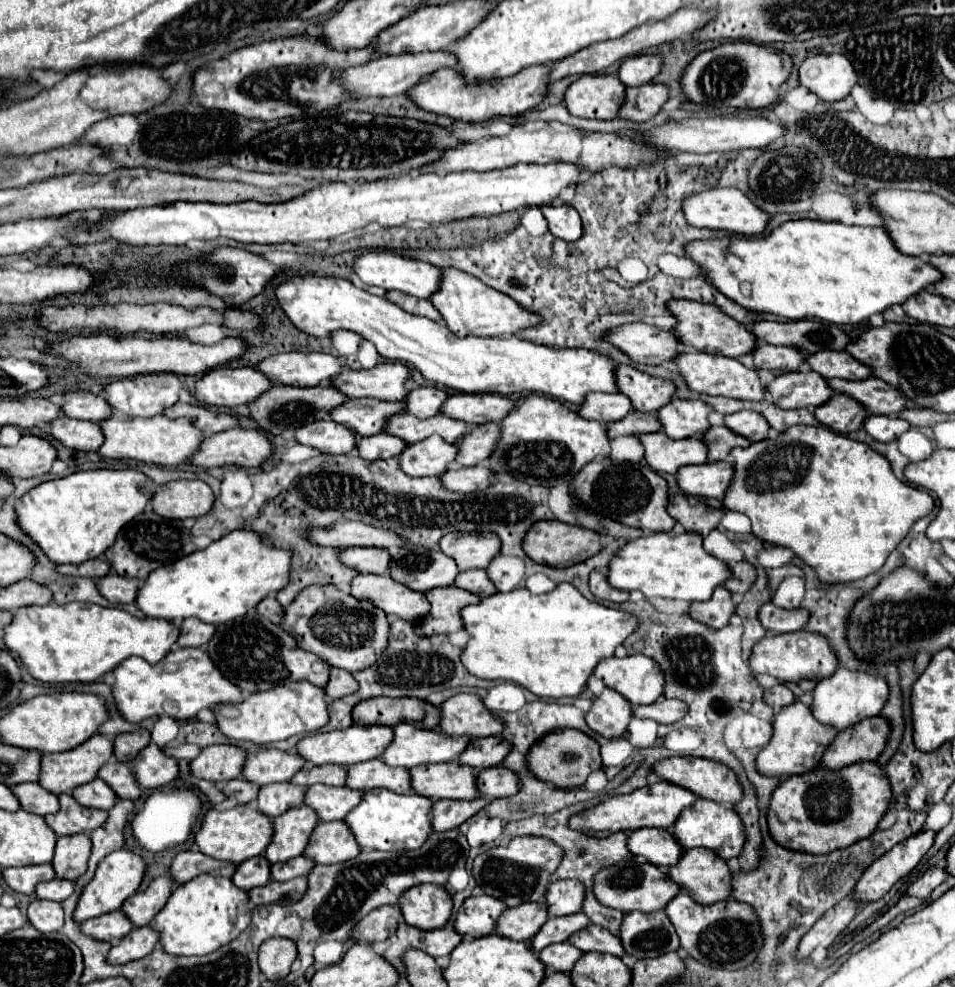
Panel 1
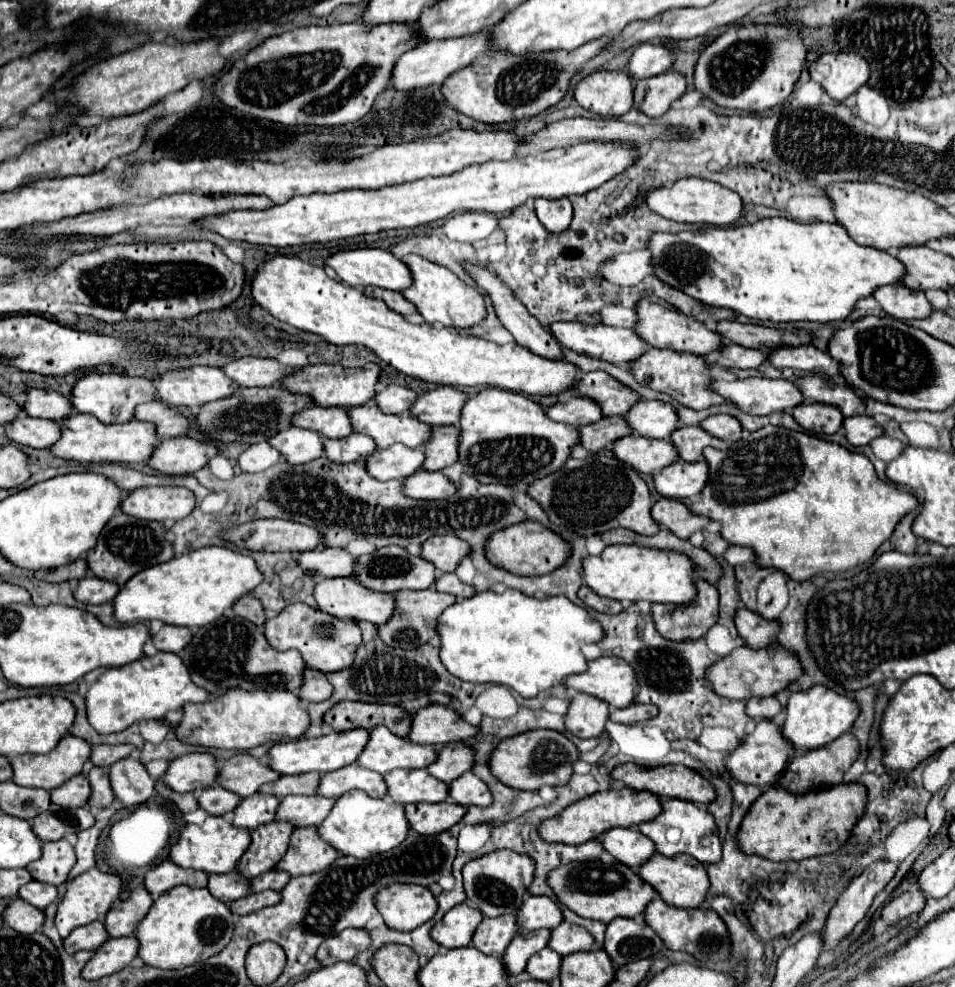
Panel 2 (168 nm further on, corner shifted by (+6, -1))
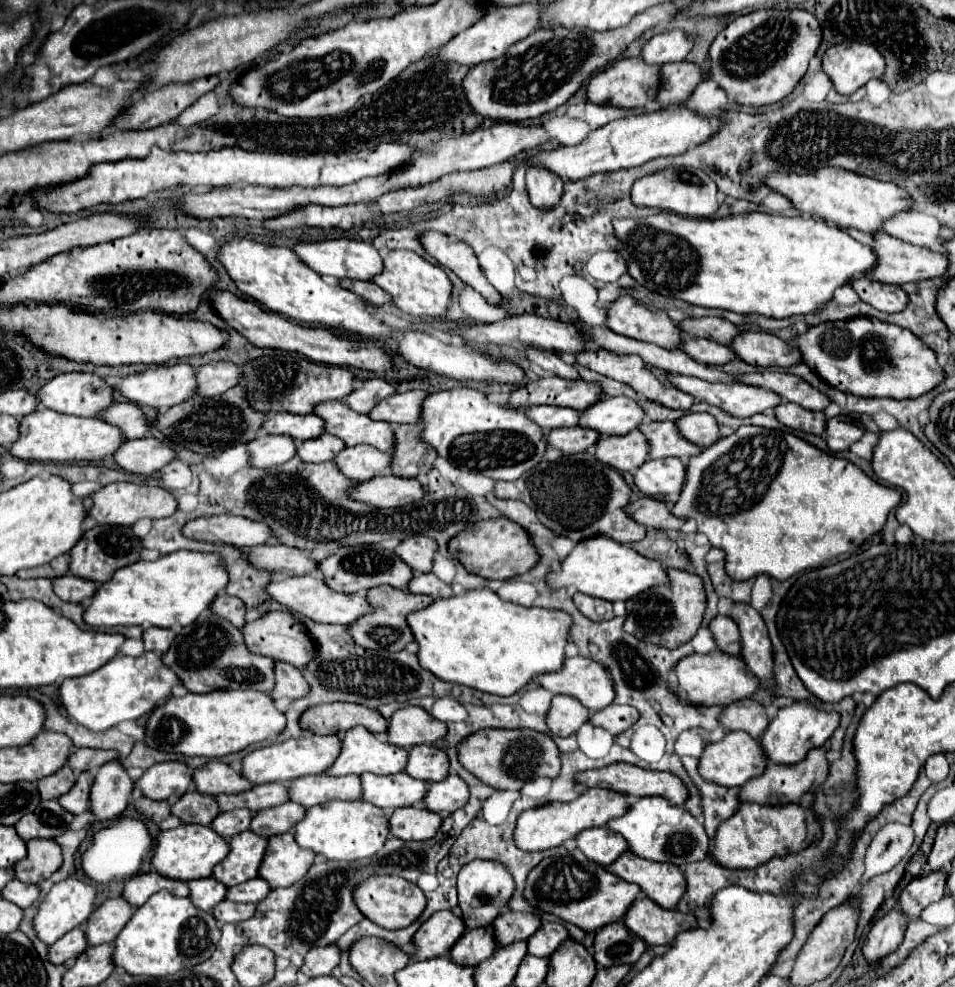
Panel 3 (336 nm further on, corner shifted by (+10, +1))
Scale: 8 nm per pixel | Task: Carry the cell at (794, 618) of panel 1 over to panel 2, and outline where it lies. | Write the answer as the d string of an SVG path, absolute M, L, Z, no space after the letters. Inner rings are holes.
M741 608L737 612L735 624L737 624L739 636L745 638L747 646L751 648L767 648L777 640L777 632L781 630L781 624L777 620L761 618L757 612L749 608Z

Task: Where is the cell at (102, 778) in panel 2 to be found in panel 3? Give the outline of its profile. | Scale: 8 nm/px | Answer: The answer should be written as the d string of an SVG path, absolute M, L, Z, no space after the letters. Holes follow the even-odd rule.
M89 772L79 774L75 786L63 794L61 798L57 798L57 802L71 814L83 814L89 810L89 786L93 784L93 776Z

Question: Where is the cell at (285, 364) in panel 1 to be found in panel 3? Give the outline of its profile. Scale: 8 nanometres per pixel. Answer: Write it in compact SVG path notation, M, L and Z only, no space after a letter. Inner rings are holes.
M211 362L195 368L195 378L197 378L197 394L203 398L211 398L239 384L241 366L231 362Z

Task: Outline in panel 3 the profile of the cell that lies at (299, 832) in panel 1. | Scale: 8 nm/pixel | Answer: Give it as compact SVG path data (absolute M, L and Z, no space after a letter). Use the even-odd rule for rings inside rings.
M251 830L233 836L229 840L227 858L215 866L211 878L215 878L227 888L257 878L257 866L261 864L265 846L267 846L267 838L261 838Z

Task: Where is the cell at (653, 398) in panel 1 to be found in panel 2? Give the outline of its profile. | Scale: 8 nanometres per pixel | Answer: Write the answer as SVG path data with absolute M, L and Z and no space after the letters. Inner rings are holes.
M587 372L581 378L581 388L577 388L577 394L585 394L593 400L597 400L605 412L605 416L613 416L613 414L627 414L639 400L641 396L631 390L629 386L621 384L619 380L615 380L613 376L609 376L607 372Z

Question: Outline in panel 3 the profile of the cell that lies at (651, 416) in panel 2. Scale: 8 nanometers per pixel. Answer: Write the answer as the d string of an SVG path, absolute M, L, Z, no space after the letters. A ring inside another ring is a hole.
M625 396L601 398L587 410L579 412L579 426L591 428L601 436L617 436L635 430L643 420L643 410L635 400Z

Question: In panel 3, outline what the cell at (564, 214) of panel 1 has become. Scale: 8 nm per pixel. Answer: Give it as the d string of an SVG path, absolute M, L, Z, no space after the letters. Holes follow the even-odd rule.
M527 166L527 192L533 206L551 208L563 194L563 180L543 166Z

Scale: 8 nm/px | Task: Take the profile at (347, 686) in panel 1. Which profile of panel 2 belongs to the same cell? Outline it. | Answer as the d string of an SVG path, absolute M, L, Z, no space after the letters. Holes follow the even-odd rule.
M305 670L305 684L301 686L301 700L303 702L323 702L333 694L333 686L329 684L327 676L317 670Z

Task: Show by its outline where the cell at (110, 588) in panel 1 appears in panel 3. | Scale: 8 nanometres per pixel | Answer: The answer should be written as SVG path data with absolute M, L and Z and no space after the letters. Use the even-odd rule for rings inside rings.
M65 574L53 580L53 592L65 602L81 602L85 598L91 598L95 594L95 588L97 588L95 582L89 582L71 574Z

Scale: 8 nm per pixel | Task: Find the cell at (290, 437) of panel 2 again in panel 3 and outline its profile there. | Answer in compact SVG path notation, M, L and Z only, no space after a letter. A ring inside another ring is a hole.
M263 434L253 442L247 442L247 450L249 450L249 466L273 468L293 458L297 446L293 444L293 438Z

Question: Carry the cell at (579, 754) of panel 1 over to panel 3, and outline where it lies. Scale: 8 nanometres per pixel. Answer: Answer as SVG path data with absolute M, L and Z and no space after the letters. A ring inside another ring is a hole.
M479 730L457 746L459 762L481 782L497 790L521 790L537 776L555 778L561 768L561 752L555 742L535 730Z

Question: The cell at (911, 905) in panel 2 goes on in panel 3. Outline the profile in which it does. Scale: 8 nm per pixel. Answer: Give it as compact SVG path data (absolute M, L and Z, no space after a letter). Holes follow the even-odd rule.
M897 908L891 910L881 920L877 920L871 926L871 930L867 934L867 940L865 940L863 948L861 948L865 960L869 964L877 964L881 958L895 952L899 948L899 944L903 942L907 922L909 920L905 918L905 914L901 914Z

